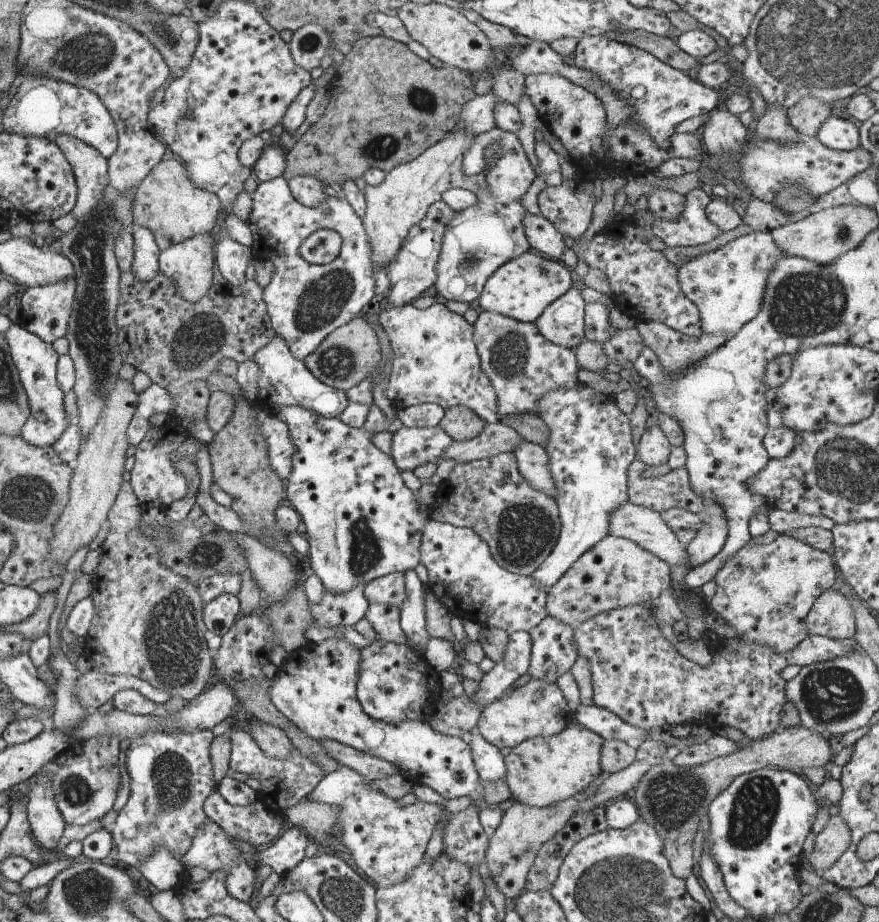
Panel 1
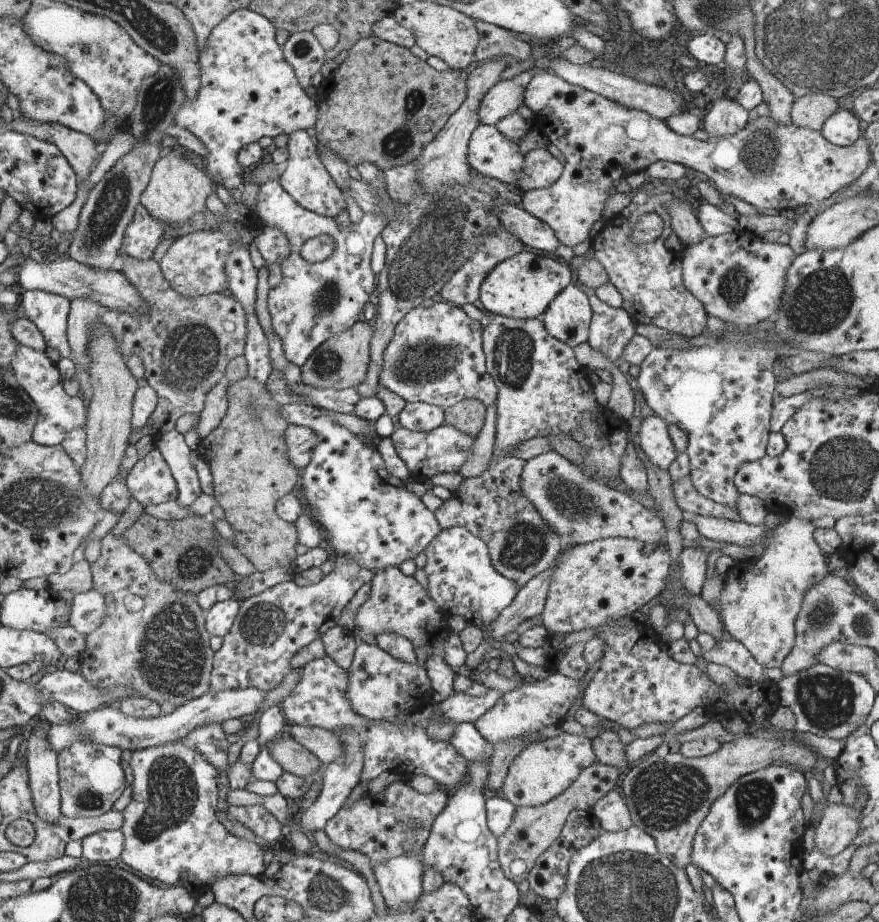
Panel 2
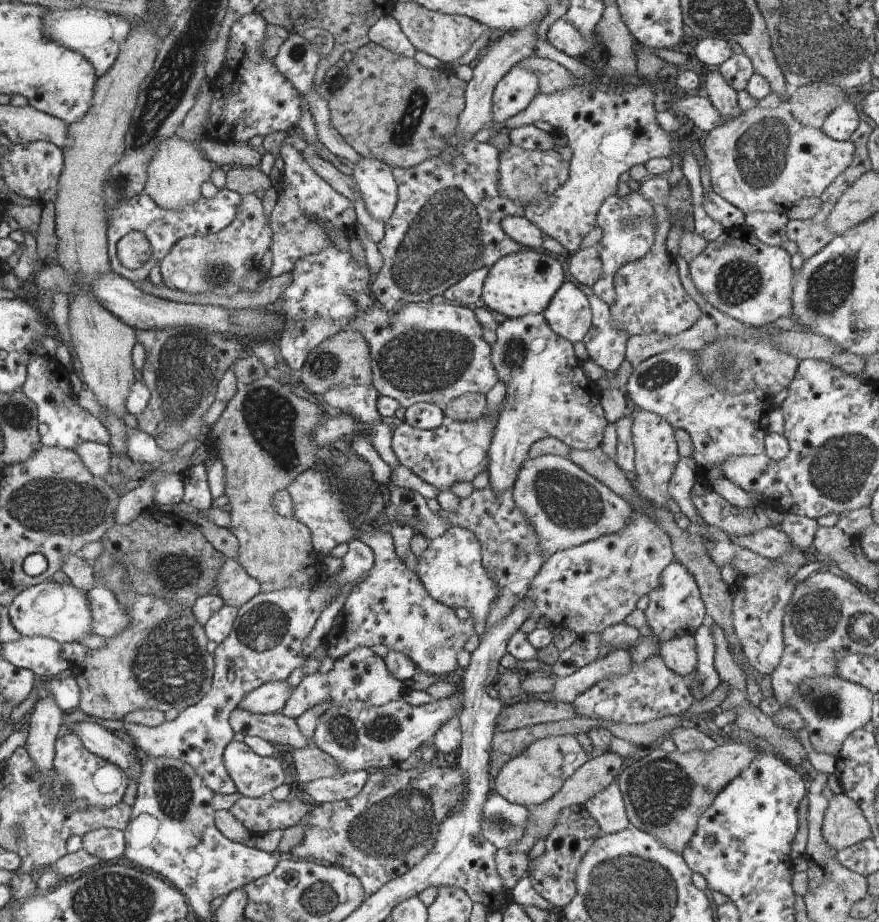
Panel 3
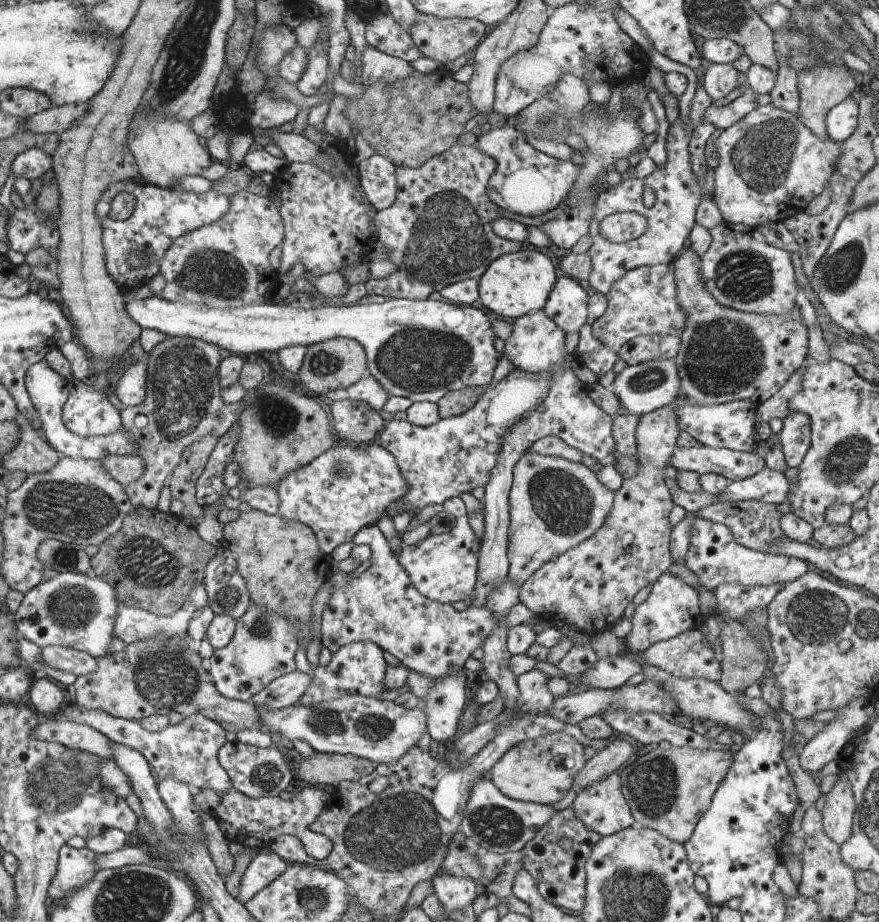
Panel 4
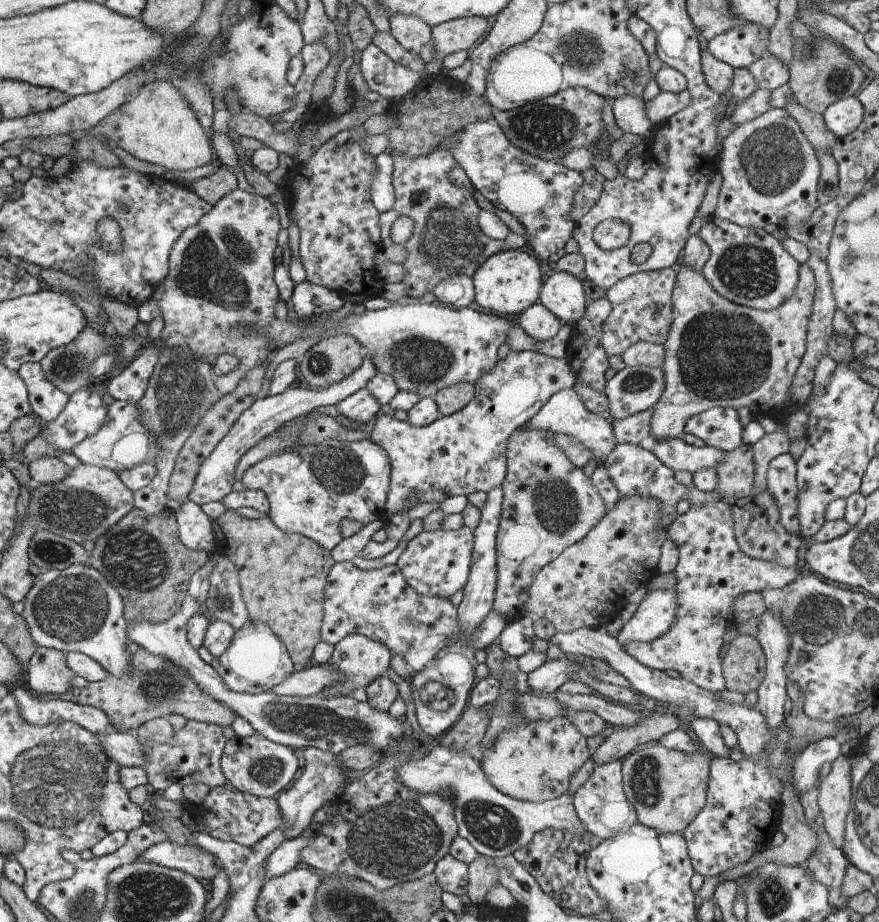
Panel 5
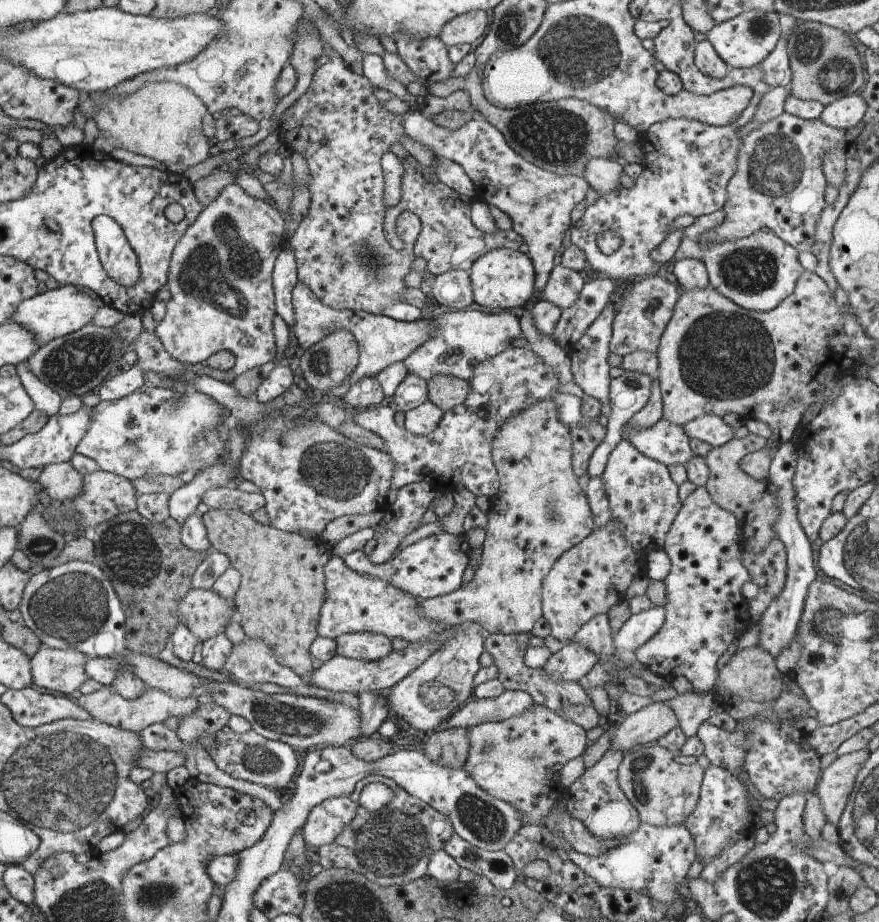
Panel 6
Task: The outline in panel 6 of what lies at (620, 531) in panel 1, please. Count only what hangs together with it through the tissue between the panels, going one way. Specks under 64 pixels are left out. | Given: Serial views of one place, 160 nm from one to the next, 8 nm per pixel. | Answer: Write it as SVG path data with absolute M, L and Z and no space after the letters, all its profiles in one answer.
M555 396L546 397L532 403L529 407L523 408L520 412L517 412L514 416L507 418L501 424L499 431L494 435L492 441L492 460L497 468L499 476L499 491L490 498L491 505L489 507L488 524L485 528L485 541L481 546L481 559L478 563L478 568L475 568L475 573L472 580L469 583L462 585L458 590L448 593L447 595L440 595L431 599L419 599L419 612L424 615L428 620L438 625L448 624L452 626L460 626L460 624L466 624L468 622L474 622L480 625L480 628L486 634L489 633L502 633L502 634L515 634L529 633L534 628L536 620L543 616L542 610L542 585L546 575L552 570L554 563L562 556L567 550L570 550L573 546L576 546L579 542L582 542L593 530L594 520L592 519L592 512L588 506L588 498L586 497L585 490L580 488L578 484L578 476L574 474L573 468L573 438L572 428L565 425L559 419L559 410L554 400Z

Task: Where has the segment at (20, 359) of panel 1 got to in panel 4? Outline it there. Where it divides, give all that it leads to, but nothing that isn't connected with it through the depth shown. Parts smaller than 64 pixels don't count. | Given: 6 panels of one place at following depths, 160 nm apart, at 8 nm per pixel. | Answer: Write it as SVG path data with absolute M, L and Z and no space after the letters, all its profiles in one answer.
M46 361L35 363L27 372L26 376L27 391L31 396L32 402L36 407L37 413L43 424L43 431L47 443L58 450L64 457L85 458L100 460L108 455L139 455L140 444L136 442L132 434L122 427L119 431L107 434L96 435L93 437L79 437L72 434L63 423L63 406L70 394L70 384L64 380L57 372L54 372Z

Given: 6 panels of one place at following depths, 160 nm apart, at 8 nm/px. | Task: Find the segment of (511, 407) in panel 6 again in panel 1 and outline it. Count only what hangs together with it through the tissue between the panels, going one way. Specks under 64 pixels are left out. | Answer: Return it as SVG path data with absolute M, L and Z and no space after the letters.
M440 425L404 427L393 431L392 456L403 471L413 471L426 463L440 464L444 451L454 442Z

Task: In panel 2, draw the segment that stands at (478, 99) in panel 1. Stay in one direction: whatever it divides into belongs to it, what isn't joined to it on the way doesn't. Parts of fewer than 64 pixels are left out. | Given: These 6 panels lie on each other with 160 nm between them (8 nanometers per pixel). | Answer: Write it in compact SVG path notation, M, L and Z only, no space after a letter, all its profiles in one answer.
M521 73L490 88L478 108L479 124L495 126L502 118L517 112L531 79L532 76Z

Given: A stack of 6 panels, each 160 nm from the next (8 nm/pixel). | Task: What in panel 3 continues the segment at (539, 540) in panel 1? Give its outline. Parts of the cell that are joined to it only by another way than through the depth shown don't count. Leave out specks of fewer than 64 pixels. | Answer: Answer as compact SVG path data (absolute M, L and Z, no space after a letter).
M488 484L485 489L474 490L471 495L464 497L455 514L443 510L438 512L438 515L449 520L452 527L471 530L482 546L483 567L498 589L497 597L491 604L486 619L486 630L499 624L513 611L519 601L526 598L532 579L548 558L539 550L536 533L527 522L527 517L516 506L511 490L512 488L505 493L495 493Z

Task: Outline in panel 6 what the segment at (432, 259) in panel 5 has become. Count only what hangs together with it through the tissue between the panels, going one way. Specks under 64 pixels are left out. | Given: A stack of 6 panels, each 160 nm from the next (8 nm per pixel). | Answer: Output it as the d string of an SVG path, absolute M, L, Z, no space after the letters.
M409 158L405 161L405 175L403 176L402 192L400 202L395 207L386 208L382 229L388 243L396 249L404 249L405 244L396 232L396 223L399 216L404 212L413 212L421 220L420 236L416 239L414 254L416 257L424 258L427 262L427 269L437 277L442 272L452 269L464 269L468 272L475 260L480 256L498 247L506 247L518 251L522 243L521 236L512 228L509 231L498 229L486 234L478 230L471 221L470 203L456 196L450 187L441 183L432 167L408 165Z

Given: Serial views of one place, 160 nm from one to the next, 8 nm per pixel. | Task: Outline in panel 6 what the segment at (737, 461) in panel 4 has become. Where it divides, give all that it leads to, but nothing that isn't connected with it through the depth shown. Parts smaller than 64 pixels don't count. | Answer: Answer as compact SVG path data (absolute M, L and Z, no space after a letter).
M660 419L648 428L637 430L626 423L624 438L628 439L644 456L661 462L666 467L674 464L685 465L693 456L689 436L683 425Z

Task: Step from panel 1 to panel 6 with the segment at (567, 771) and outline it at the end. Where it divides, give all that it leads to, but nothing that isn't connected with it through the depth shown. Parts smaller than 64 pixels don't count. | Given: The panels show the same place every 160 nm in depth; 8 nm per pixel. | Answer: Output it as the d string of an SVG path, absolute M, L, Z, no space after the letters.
M534 703L531 709L524 711L518 716L513 716L501 721L492 721L487 723L482 723L473 727L469 727L467 730L467 735L469 738L469 755L468 760L465 762L463 769L476 781L476 784L482 787L482 790L485 790L490 794L490 796L501 799L504 802L507 802L511 807L519 811L522 816L525 816L525 820L522 820L523 823L527 821L537 822L541 827L546 826L545 822L541 821L542 818L546 818L548 814L553 810L559 800L565 795L565 785L561 780L561 770L562 767L573 758L579 757L584 754L585 749L587 748L588 739L586 738L586 731L581 726L578 726L575 722L569 721L566 718L563 718L560 714L555 713L553 710L550 710L547 706L539 705Z

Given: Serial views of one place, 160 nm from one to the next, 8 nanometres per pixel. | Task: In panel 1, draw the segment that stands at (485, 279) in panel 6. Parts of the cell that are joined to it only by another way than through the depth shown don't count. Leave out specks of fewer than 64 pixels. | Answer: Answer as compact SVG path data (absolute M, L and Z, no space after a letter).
M525 252L500 265L488 277L478 304L485 311L500 313L523 323L535 323L544 309L572 286L572 276L566 267L557 259L542 258L536 252Z

